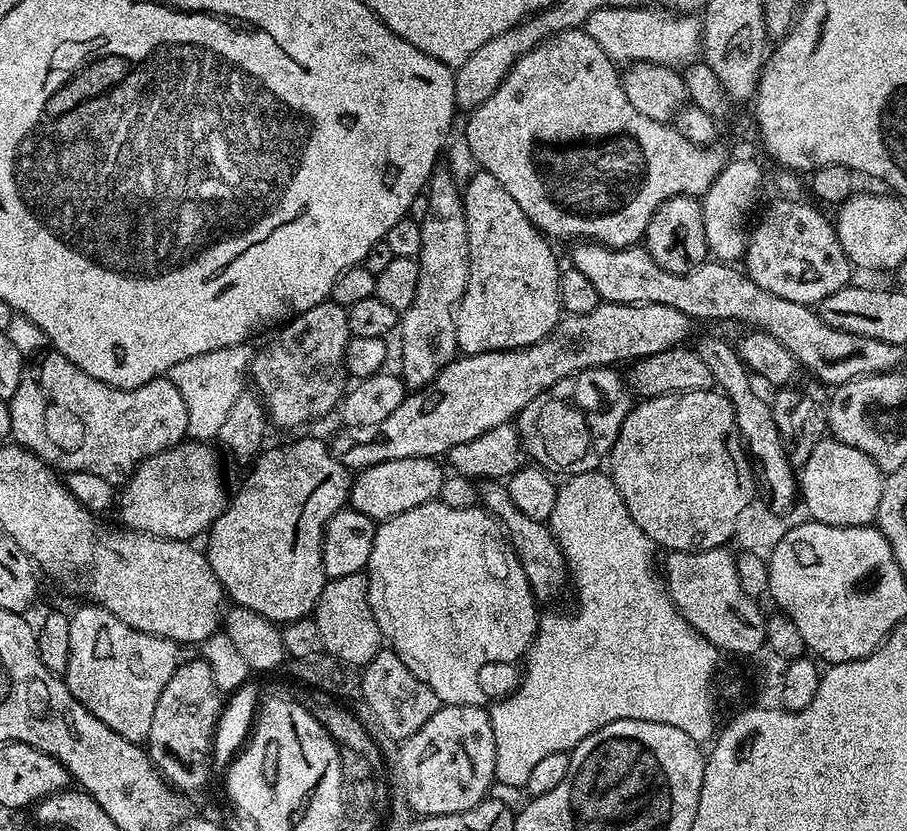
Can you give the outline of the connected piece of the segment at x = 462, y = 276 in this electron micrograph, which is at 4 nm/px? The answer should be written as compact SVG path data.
M440 166L432 173L426 185L426 197L428 201L424 204L424 216L420 220L420 229L422 230L422 250L416 260L418 266L418 290L414 293L414 302L410 302L410 306L399 317L398 320L398 337L400 336L400 368L399 375L402 377L405 389L419 390L428 387L434 382L434 378L438 378L438 374L445 368L451 360L456 359L458 349L456 346L456 308L460 304L462 294L466 290L466 282L470 274L470 242L468 241L468 231L466 230L466 214L464 213L464 197L461 189L458 187L458 181L452 176L447 167Z

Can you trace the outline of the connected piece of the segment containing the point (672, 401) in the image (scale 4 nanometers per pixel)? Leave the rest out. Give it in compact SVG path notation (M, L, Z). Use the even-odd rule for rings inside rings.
M719 390L675 392L641 399L628 411L622 430L618 430L606 472L618 494L622 494L630 518L642 526L653 545L668 552L705 552L725 547L735 534L738 514L758 492L732 402Z

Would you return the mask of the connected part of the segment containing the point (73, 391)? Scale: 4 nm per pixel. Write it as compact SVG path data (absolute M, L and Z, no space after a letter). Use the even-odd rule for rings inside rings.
M55 350L45 351L25 367L22 382L18 382L18 390L14 390L10 407L11 439L19 447L27 448L61 473L98 474L98 478L106 478L106 482L113 486L123 485L146 458L173 448L188 436L186 402L182 402L178 386L171 384L167 378L157 378L131 390L115 388L106 382L98 382L98 378L90 378L86 370L78 370L70 358Z

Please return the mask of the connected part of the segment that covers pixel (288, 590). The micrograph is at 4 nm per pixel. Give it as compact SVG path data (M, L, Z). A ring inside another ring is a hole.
M304 436L301 440L292 440L289 444L280 444L277 448L265 447L256 456L251 468L252 473L244 480L244 489L237 496L233 495L229 499L224 513L208 529L206 533L206 541L208 540L206 555L210 566L214 570L214 574L218 578L218 582L224 588L225 597L233 605L245 608L246 610L254 610L254 614L262 614L262 618L272 621L277 626L283 626L295 620L303 620L311 617L315 613L316 603L326 583L324 567L322 566L322 538L324 537L324 528L330 522L330 518L334 518L334 514L349 503L352 490L352 476L348 467L342 462L338 462L338 458L334 458L331 447L325 441L323 444L322 441L315 440L312 436Z

